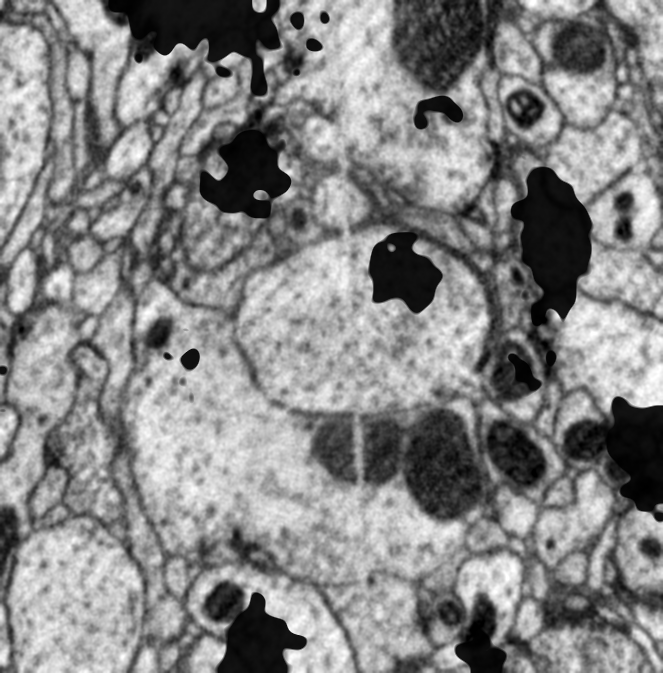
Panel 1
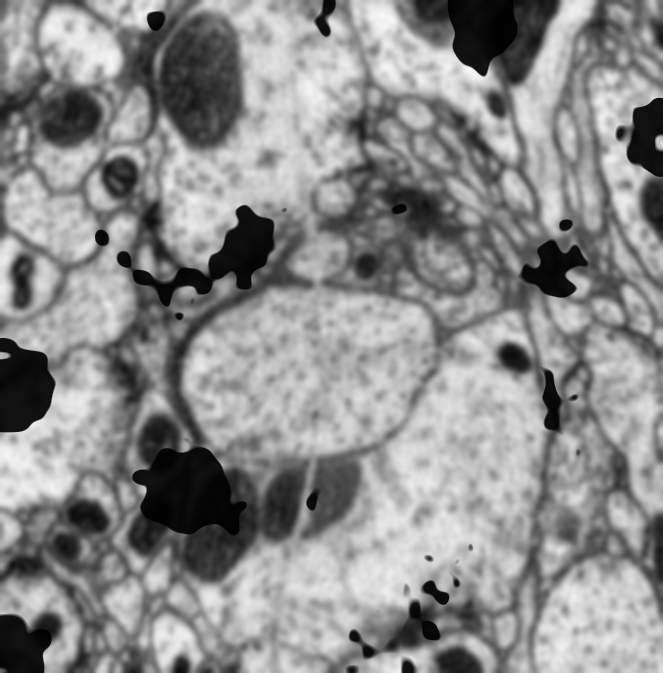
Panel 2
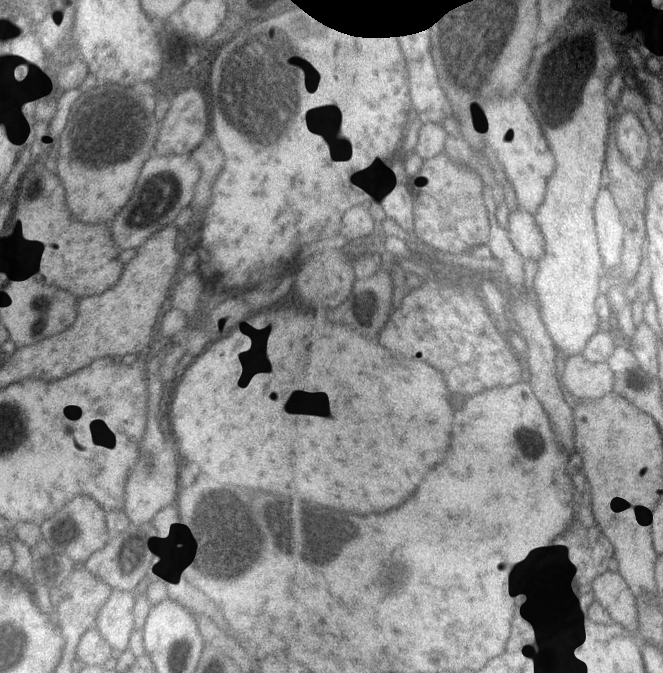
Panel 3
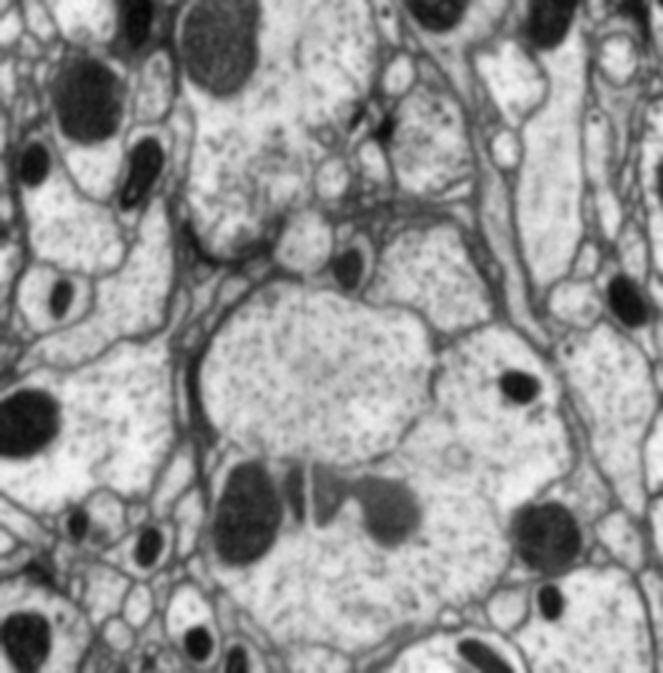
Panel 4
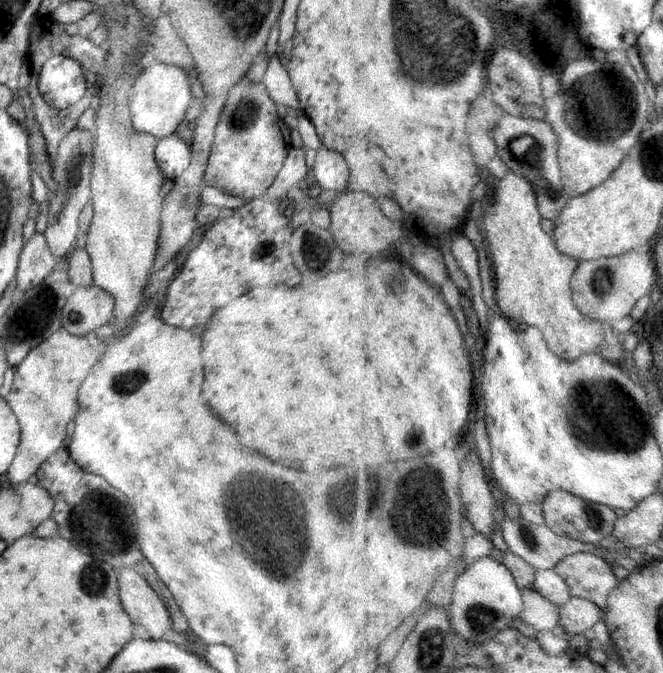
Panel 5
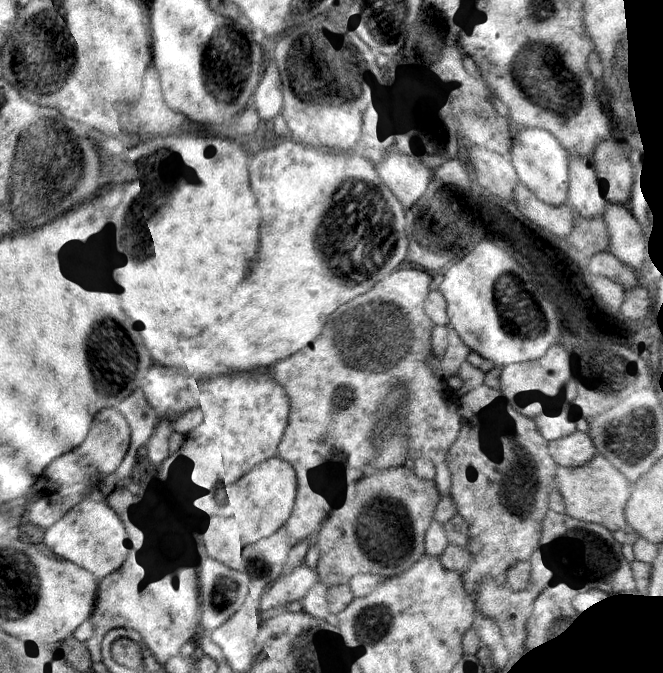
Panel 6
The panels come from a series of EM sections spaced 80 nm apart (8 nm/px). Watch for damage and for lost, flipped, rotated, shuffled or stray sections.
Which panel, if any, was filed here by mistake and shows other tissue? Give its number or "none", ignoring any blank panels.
6

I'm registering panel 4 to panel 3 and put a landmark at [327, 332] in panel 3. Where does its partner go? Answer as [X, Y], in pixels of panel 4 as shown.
[316, 298]

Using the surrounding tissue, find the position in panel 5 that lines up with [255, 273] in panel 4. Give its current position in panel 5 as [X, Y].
[412, 253]

